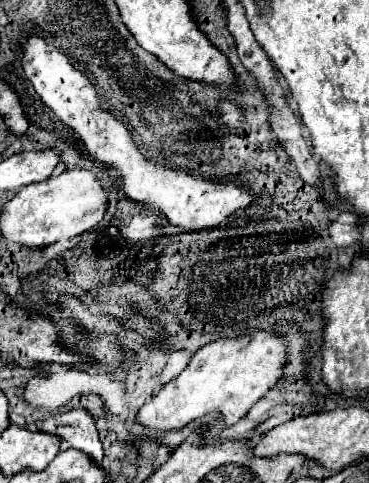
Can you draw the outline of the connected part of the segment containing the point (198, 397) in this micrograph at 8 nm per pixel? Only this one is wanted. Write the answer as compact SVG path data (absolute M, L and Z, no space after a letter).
M267 332L209 342L193 354L191 362L175 380L165 384L149 402L141 406L135 422L155 432L171 432L185 428L201 416L217 412L223 416L223 422L231 426L243 418L247 410L281 378L283 364L285 344L281 338Z

